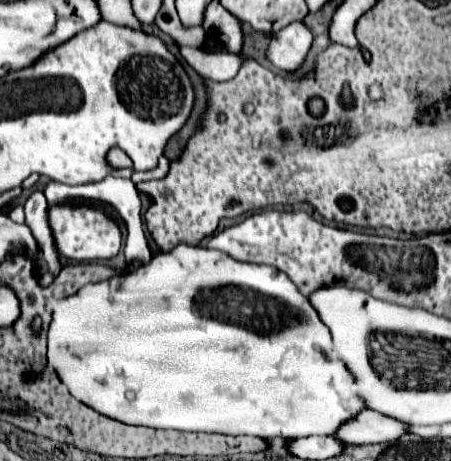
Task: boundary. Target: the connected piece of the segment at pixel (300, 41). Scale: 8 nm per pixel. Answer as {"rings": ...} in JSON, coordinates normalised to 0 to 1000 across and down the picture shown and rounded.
{"rings":[[[652,46],[625,59],[625,67],[612,67],[603,76],[603,89],[594,102],[594,128],[621,154],[647,158],[674,137],[674,124],[687,98],[692,98],[687,63],[674,50]]]}

